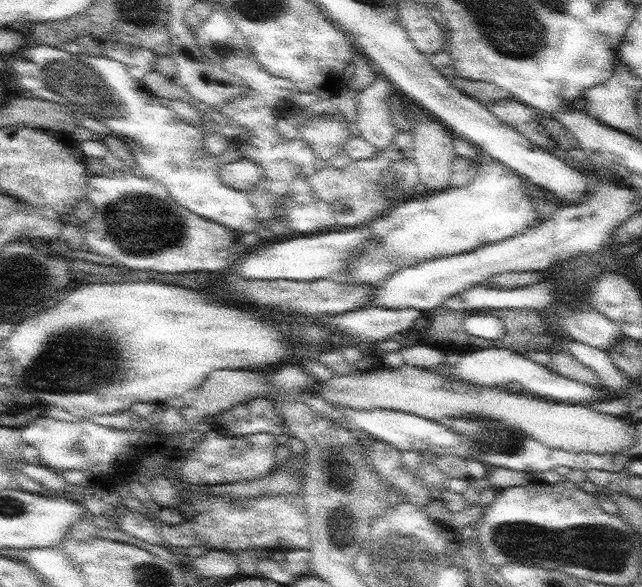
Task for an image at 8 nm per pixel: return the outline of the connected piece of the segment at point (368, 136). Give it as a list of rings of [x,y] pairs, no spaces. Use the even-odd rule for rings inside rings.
[[[378,72],[376,82],[359,92],[357,97],[356,133],[380,151],[394,142],[397,133],[389,103],[395,93],[397,89],[393,82]]]

